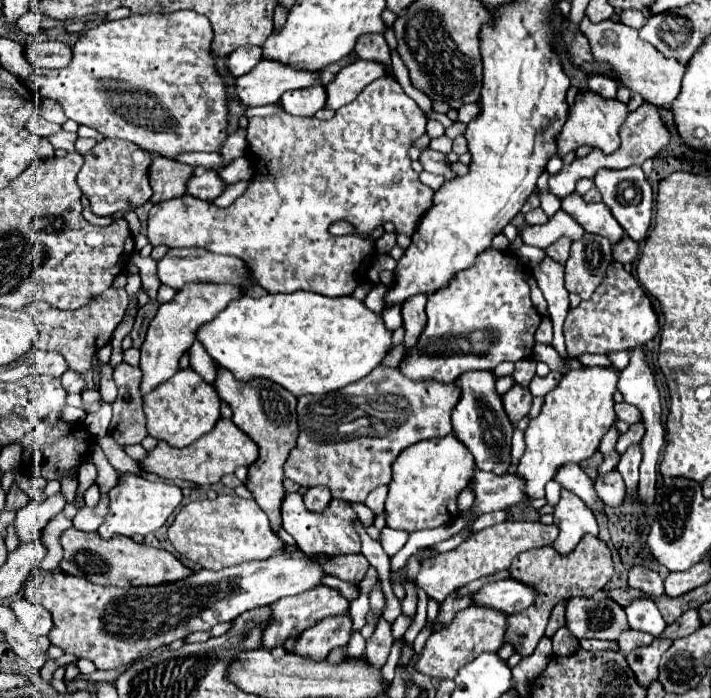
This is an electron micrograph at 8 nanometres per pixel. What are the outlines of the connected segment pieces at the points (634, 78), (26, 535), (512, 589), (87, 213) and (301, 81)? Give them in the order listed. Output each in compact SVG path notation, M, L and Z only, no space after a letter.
M584 18L580 22L580 32L588 38L594 60L606 64L614 80L618 80L622 86L630 88L632 92L640 94L646 102L656 106L670 106L672 100L680 94L680 84L686 68L676 58L666 58L652 44L640 40L634 28L614 20L604 20L594 24L588 18Z
M56 492L40 502L28 502L16 516L14 526L18 532L20 542L32 542L32 540L40 540L42 538L42 530L46 528L46 524L58 514L62 512L62 508L66 506L66 496L62 492Z
M508 578L482 586L476 592L474 602L480 606L490 606L508 614L516 614L536 602L536 590L530 584L522 584L520 580Z
M90 206L84 207L82 214L86 220L88 220L90 223L98 226L108 226L110 225L115 219L111 219L110 217L100 217L95 215Z
M262 60L256 68L236 80L236 92L244 106L266 106L280 100L286 90L320 84L322 72L296 72L288 64Z

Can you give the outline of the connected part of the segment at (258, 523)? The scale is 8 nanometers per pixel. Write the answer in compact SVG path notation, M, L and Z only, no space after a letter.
M218 496L214 500L186 504L168 528L168 538L176 552L208 570L220 570L252 560L268 560L286 546L284 540L272 532L262 508L254 500L244 500L240 496Z

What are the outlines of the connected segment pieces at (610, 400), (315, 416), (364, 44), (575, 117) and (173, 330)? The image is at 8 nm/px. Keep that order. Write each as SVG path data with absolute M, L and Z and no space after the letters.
M582 366L562 376L558 386L544 396L538 418L532 418L526 432L526 450L516 472L526 480L528 498L544 498L544 486L556 470L568 462L590 458L600 446L602 436L614 426L614 392L620 370L606 366Z
M380 366L376 368L372 374L364 376L364 380L358 380L356 384L348 384L348 388L340 388L340 392L332 392L328 396L300 396L298 398L298 428L300 428L300 436L298 436L298 442L296 442L296 448L290 452L286 464L284 464L284 476L298 482L300 486L306 486L306 488L312 488L312 486L328 486L330 492L332 492L332 498L342 498L342 500L348 500L348 502L364 502L366 496L380 484L388 484L390 478L392 478L392 464L396 460L396 456L420 442L420 440L428 440L428 438L442 438L446 434L452 432L452 424L450 424L450 412L452 408L456 406L460 398L460 390L454 386L454 384L438 384L438 382L412 382L408 378L404 378L396 368L386 368L386 366Z
M366 34L366 36L360 36L360 40L356 42L356 48L354 50L356 50L356 54L362 60L384 64L386 66L386 76L392 76L394 78L390 50L388 50L388 44L386 44L386 40L384 40L382 34Z
M578 92L576 102L570 106L568 120L562 126L560 134L556 136L556 156L564 158L568 152L576 152L580 146L592 146L600 148L602 152L616 152L620 148L620 128L624 126L624 120L628 118L628 106L616 98L602 100L596 92Z
M188 284L184 286L172 302L166 302L158 308L158 314L150 322L146 340L140 348L140 370L144 372L140 394L146 396L152 392L158 384L168 380L172 374L178 370L178 360L180 356L192 346L196 340L196 330L210 322L220 310L224 310L234 298L242 296L240 288L230 286L230 284Z

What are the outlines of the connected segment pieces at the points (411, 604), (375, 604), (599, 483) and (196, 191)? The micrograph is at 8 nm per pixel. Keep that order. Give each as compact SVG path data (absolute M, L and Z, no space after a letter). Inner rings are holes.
M406 584L404 590L406 590L406 598L402 600L402 612L408 614L408 616L414 616L416 614L416 590L414 590L414 584Z
M372 586L372 594L370 594L370 608L372 610L376 610L376 614L378 614L378 618L382 616L382 608L384 608L384 598L382 598L382 592L376 588L376 586Z
M618 470L608 472L604 478L596 480L596 492L608 506L620 506L626 498L626 486Z
M196 168L192 180L187 184L186 194L201 200L216 200L226 190L226 182L220 176L206 168ZM202 174L204 176L198 176Z

